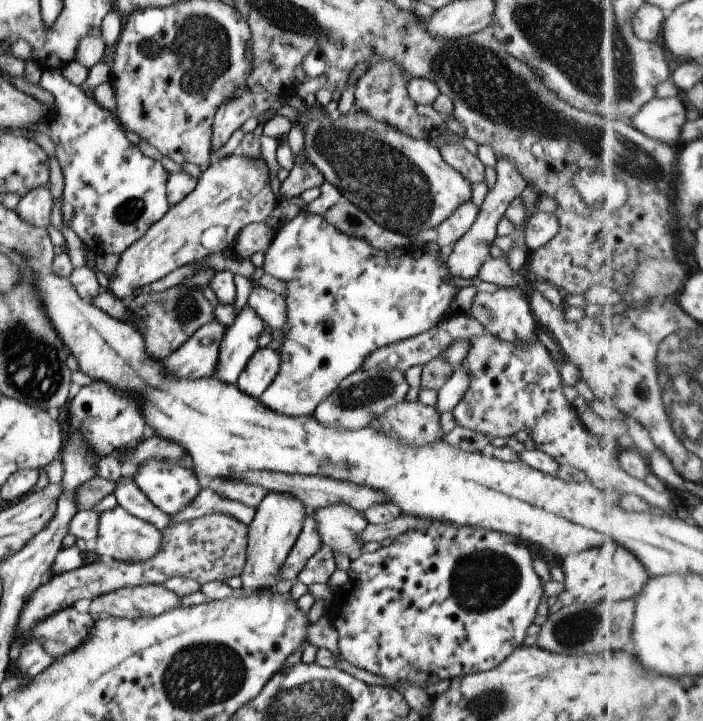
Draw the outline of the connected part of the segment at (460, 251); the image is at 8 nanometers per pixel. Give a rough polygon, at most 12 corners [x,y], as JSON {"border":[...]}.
{"border":[[506,159],[474,224],[445,260],[448,272],[474,278],[491,256],[496,226],[528,186]]}

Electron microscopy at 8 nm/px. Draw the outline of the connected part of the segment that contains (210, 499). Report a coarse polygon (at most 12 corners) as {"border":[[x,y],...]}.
{"border":[[204,487],[174,524],[212,513],[249,526],[256,510]]}

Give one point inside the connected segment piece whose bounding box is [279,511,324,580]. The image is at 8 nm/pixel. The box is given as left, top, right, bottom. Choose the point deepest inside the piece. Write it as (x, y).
(309, 541)

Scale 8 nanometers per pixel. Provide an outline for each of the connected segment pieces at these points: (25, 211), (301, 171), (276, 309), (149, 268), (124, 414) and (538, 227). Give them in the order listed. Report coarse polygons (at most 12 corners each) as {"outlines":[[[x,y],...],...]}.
{"outlines":[[[48,187],[32,189],[16,206],[21,219],[47,228],[52,212]],[[308,160],[294,164],[279,196],[296,198],[321,186],[323,174]],[[260,285],[247,304],[266,326],[282,329],[287,321],[284,296]],[[237,152],[121,252],[127,301],[184,264],[234,253],[277,205],[266,162]],[[100,381],[68,408],[99,461],[147,434],[137,400]],[[536,212],[523,234],[529,252],[559,231],[554,213]]]}

